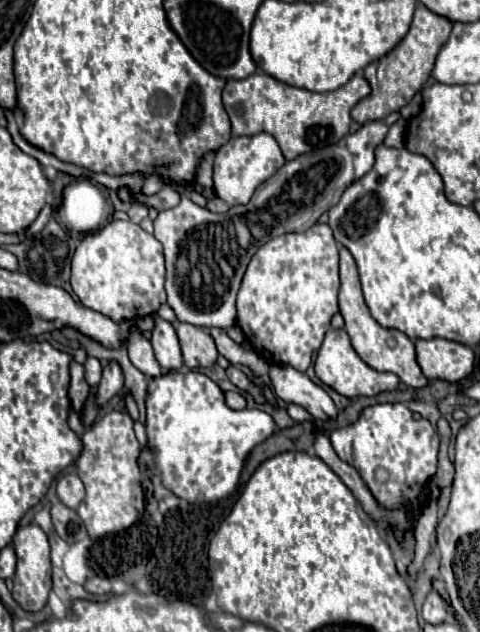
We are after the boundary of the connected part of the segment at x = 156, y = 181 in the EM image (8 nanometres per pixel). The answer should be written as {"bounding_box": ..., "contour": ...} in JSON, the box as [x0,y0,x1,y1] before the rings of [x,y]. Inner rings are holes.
{"bounding_box":[141,175,163,197],"contour":[[[151,175],[151,177],[145,179],[145,183],[143,183],[143,187],[141,187],[141,193],[149,197],[149,195],[155,195],[161,187],[163,187],[163,179],[157,177],[157,175]]]}

